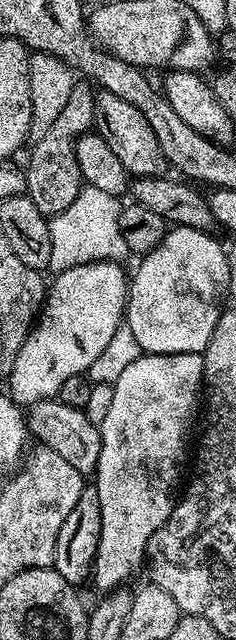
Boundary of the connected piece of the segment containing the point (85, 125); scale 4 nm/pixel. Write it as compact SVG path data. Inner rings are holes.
M76 84L73 96L69 96L61 116L54 122L53 128L45 132L40 142L30 147L31 159L25 165L27 176L27 197L37 204L42 214L54 216L65 212L73 200L77 200L79 191L85 183L81 176L81 168L77 168L77 152L75 145L82 134L88 133L95 125L95 95L96 91L87 84ZM91 89L91 90L90 90Z

